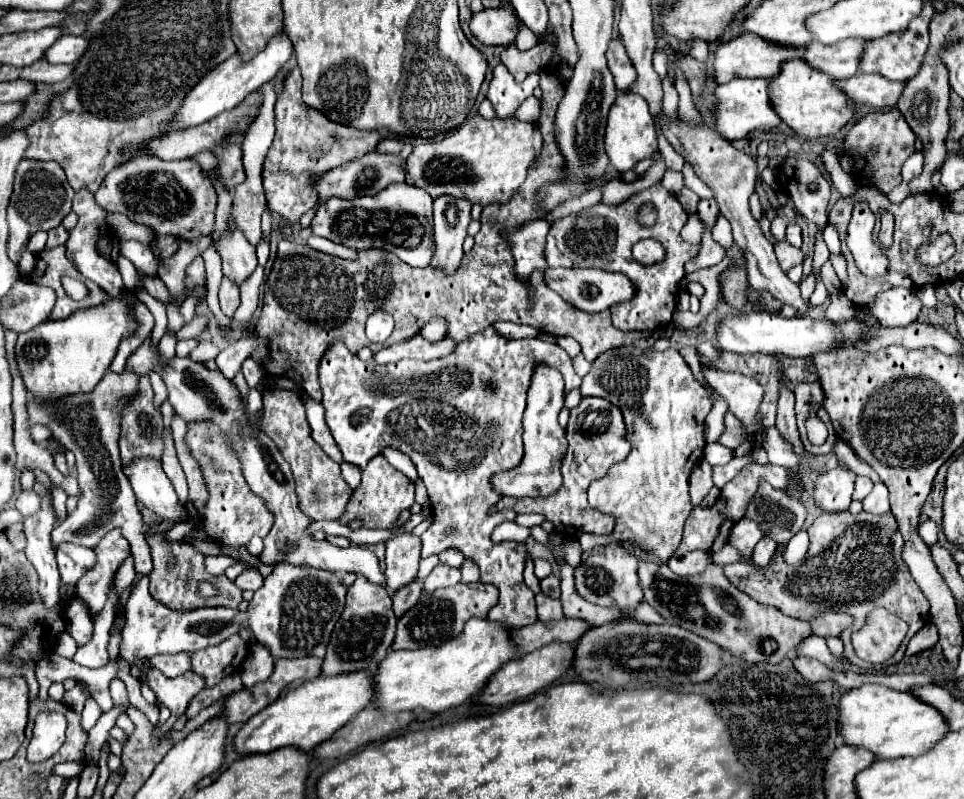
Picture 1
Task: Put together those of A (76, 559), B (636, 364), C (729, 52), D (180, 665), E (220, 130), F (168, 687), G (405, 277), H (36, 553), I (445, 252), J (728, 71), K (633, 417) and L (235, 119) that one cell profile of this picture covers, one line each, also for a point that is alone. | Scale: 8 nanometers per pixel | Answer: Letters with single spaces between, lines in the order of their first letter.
A
B K
C J
D
E L
F
G
H
I

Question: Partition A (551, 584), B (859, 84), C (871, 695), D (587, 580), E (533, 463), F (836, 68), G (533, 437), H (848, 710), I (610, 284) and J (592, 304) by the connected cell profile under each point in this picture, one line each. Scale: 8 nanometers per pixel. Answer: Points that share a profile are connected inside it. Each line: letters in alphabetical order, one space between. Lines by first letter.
A
B
C H
D
E G
F
I J

